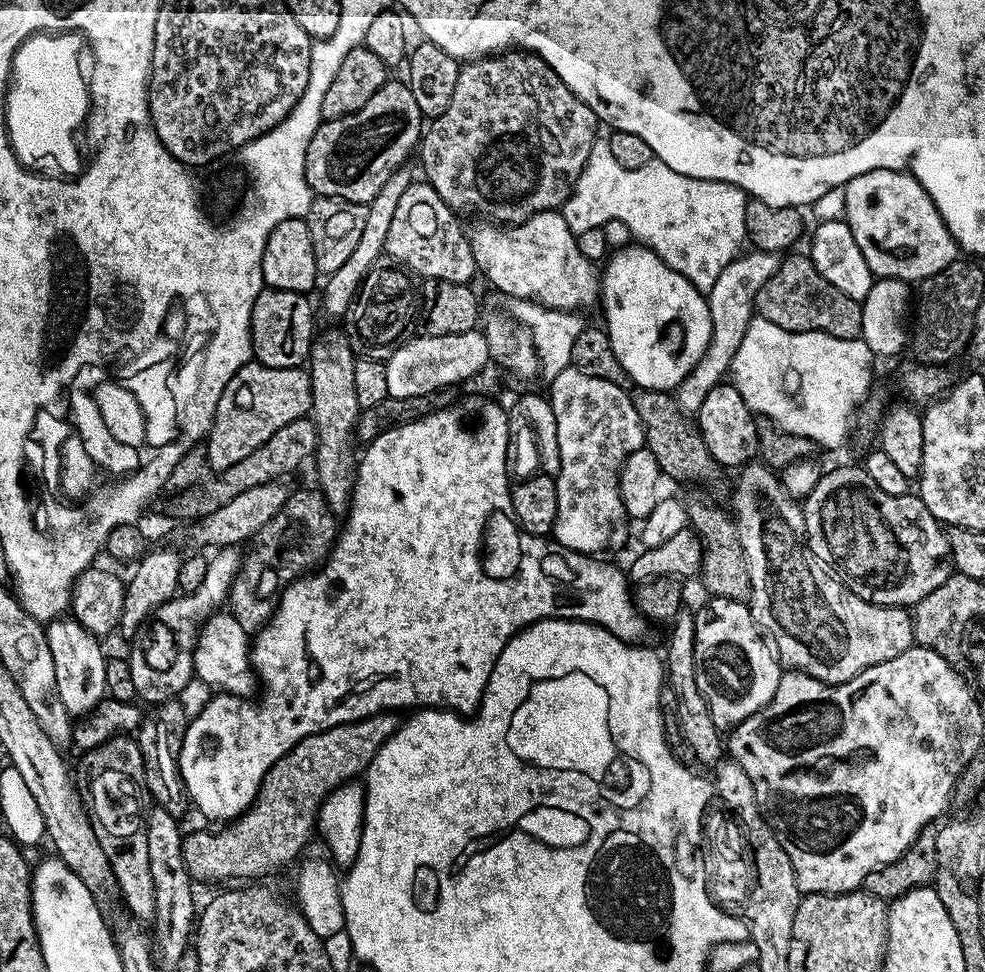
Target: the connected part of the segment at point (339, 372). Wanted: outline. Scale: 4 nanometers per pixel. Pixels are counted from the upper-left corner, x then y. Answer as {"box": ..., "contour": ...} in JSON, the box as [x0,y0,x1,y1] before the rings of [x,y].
{"box":[306,332,361,518],"contour":[[[332,332],[315,341],[306,361],[306,371],[312,377],[312,410],[320,442],[314,457],[314,465],[320,471],[319,491],[324,495],[329,512],[340,518],[348,511],[354,483],[354,456],[352,460],[352,427],[356,428],[361,408],[358,406],[358,393],[354,391],[354,366],[358,359],[352,353],[348,340],[340,332]]]}

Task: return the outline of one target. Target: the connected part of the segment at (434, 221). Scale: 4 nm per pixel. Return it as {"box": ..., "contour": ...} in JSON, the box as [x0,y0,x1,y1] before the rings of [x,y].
{"box":[383,182,478,285],"contour":[[[413,182],[398,199],[383,251],[392,255],[397,265],[411,270],[417,277],[429,276],[435,282],[471,285],[472,275],[475,277],[478,272],[472,241],[456,220],[459,220],[457,213],[438,198],[427,182]]]}

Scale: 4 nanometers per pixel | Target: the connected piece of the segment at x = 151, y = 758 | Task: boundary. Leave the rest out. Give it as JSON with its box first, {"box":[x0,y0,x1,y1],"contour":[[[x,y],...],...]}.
{"box":[136,701,191,819],"contour":[[[167,701],[157,707],[157,710],[141,721],[136,739],[140,743],[143,754],[144,773],[147,776],[147,789],[149,795],[164,808],[168,814],[176,819],[183,819],[191,801],[187,797],[187,789],[180,777],[181,746],[184,741],[185,730],[188,728],[190,718],[184,708],[175,701]]]}

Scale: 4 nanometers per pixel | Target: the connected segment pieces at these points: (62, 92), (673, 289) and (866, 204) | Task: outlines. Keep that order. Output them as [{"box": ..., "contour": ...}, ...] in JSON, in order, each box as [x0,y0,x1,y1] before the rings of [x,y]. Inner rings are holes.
[{"box":[6,30,94,166],"contour":[[[71,30],[29,36],[20,43],[12,61],[16,73],[10,77],[10,91],[6,96],[6,123],[9,143],[12,148],[20,148],[17,161],[24,166],[36,166],[32,165],[36,163],[47,166],[51,156],[77,155],[78,148],[84,148],[84,132],[91,123],[88,72],[92,69],[94,56],[87,39]],[[78,130],[82,130],[82,134],[78,134]],[[70,134],[78,136],[78,142],[70,142],[66,147],[60,140],[70,138]]]},{"box":[598,247,712,393],"contour":[[[635,247],[613,251],[607,261],[608,269],[602,272],[598,292],[599,295],[604,295],[603,323],[606,325],[608,341],[620,364],[621,373],[625,377],[629,376],[640,388],[671,393],[692,373],[692,368],[704,357],[704,352],[708,349],[712,337],[708,301],[705,293],[699,292],[691,284],[693,281],[689,277],[673,270],[671,263],[661,260],[651,250]]]},{"box":[843,168,957,282],"contour":[[[873,168],[853,175],[848,183],[843,185],[843,190],[845,192],[843,223],[847,224],[852,240],[856,243],[859,259],[873,277],[876,275],[876,278],[919,282],[928,276],[938,274],[946,265],[957,259],[956,237],[949,234],[940,211],[936,209],[936,203],[911,171]]]}]

